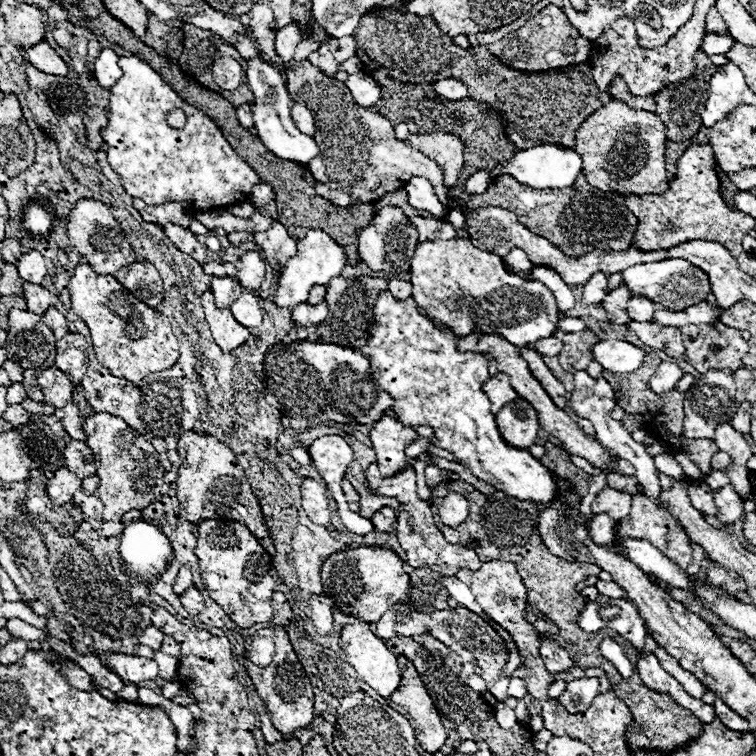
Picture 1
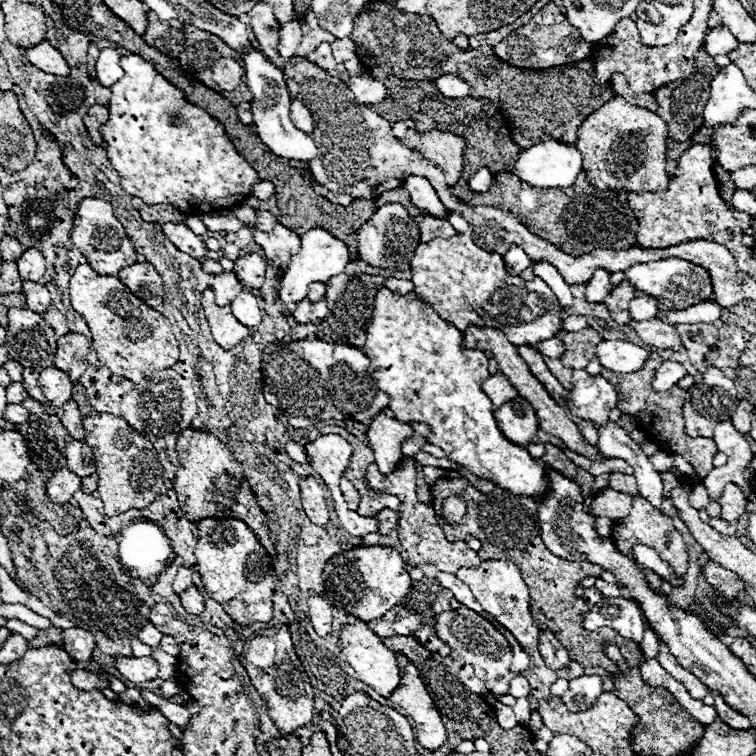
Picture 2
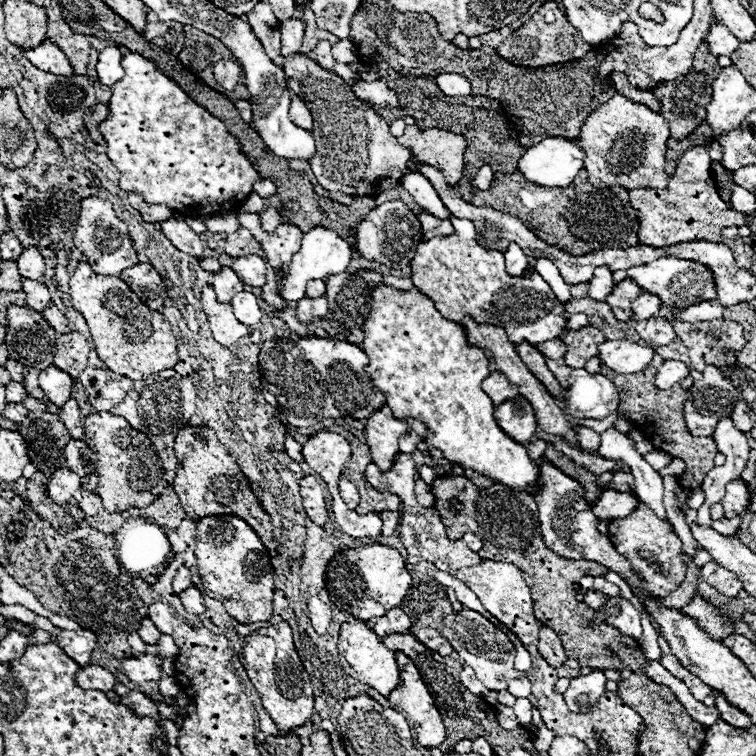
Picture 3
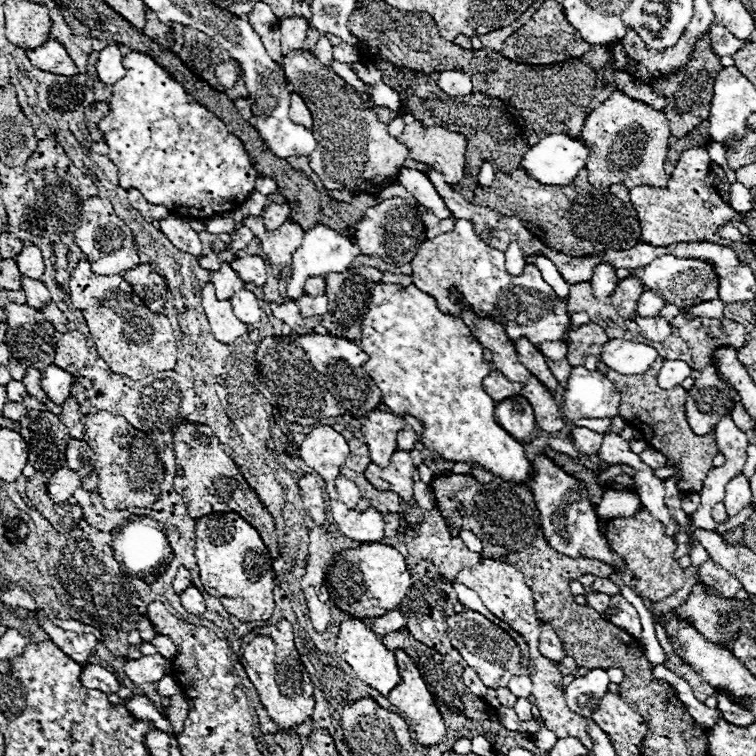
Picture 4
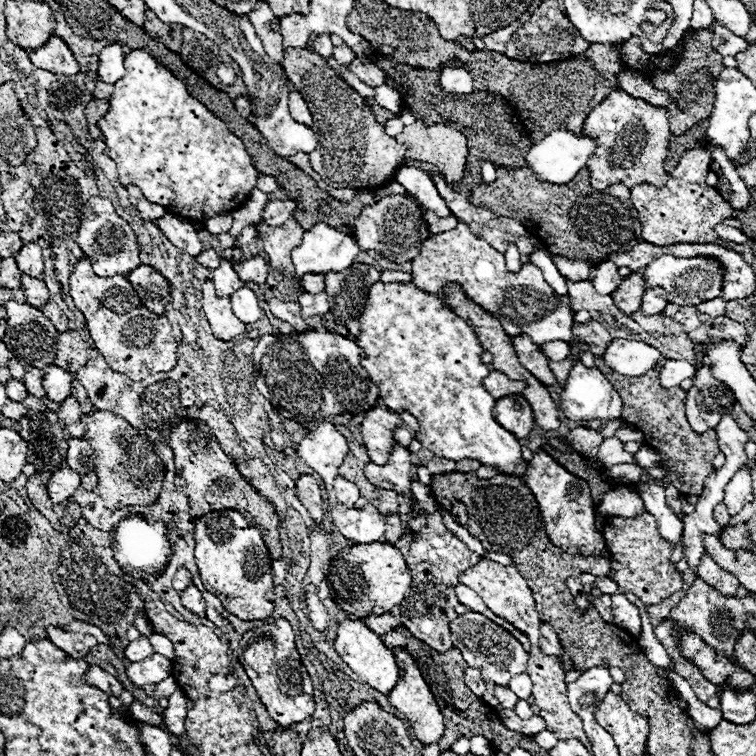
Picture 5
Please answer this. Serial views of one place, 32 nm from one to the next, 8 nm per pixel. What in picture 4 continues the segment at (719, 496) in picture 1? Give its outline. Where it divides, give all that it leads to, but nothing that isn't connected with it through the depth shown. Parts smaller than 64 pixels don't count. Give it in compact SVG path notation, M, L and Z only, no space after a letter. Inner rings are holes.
M740 474L734 480L726 484L726 496L724 496L724 508L728 518L736 516L744 506L752 504L752 492L750 492L750 482Z

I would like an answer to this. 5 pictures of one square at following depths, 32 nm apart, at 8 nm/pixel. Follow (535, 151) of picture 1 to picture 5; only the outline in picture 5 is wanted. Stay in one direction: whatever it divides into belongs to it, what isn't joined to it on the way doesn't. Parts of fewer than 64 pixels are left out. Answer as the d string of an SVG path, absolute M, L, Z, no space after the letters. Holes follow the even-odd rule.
M556 130L534 144L526 154L526 166L538 180L548 184L568 184L586 160L592 156L596 142L582 134Z

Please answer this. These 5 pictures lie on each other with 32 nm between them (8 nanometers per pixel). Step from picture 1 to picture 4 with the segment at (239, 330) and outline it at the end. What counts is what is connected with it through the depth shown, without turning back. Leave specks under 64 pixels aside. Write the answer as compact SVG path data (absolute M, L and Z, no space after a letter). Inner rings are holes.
M204 284L202 288L202 308L208 316L212 336L222 344L232 344L236 338L248 334L246 324L242 324L234 312L230 300L218 300L212 284Z

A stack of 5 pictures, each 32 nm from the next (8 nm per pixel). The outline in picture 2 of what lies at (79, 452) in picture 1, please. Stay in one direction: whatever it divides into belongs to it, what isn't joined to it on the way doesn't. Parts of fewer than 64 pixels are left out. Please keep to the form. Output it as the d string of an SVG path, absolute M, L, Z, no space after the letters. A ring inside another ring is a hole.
M80 440L68 442L68 448L64 450L64 456L66 456L68 468L70 468L76 476L86 478L86 476L90 476L90 474L96 472L94 454L92 454L92 450L88 448L86 442L80 442Z

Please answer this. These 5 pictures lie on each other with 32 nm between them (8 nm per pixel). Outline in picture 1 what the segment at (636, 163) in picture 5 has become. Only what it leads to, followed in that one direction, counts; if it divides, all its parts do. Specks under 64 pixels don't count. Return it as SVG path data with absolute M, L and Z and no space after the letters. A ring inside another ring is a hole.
M610 100L604 108L588 116L576 132L574 150L582 158L582 174L586 182L598 190L614 190L624 196L636 194L662 194L668 190L664 150L666 150L666 126L652 112L642 112Z

